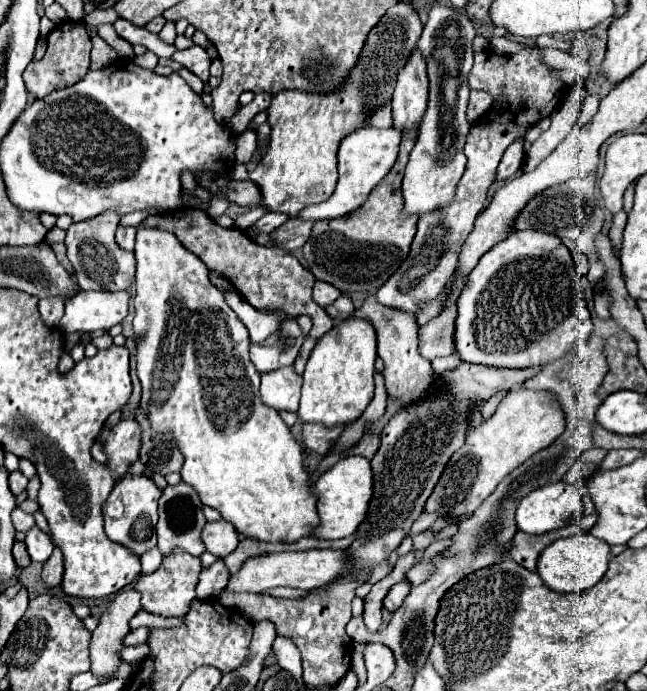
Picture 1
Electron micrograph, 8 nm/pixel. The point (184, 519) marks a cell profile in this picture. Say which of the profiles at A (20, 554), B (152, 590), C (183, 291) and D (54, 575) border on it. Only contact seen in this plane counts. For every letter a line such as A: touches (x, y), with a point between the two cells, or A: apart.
A: apart
B: touches (183, 551)
C: touches (195, 491)
D: apart

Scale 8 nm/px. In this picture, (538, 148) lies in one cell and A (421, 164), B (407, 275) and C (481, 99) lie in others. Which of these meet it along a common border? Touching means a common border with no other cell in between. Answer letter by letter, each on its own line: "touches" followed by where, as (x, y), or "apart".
A: apart
B: touches (556, 107)
C: apart

